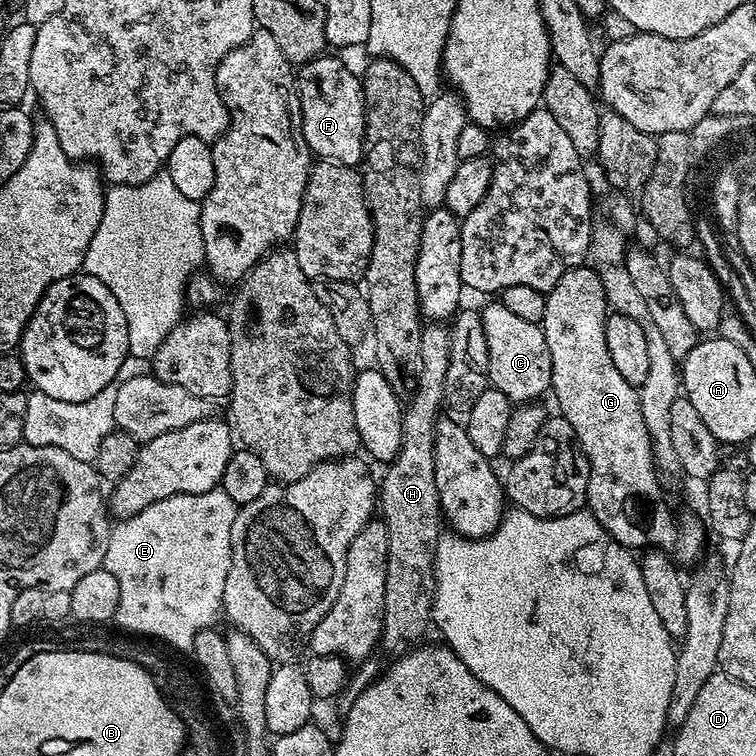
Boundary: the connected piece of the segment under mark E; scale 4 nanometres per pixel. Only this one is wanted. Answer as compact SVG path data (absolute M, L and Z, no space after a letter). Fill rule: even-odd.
M217 486L202 494L178 494L146 506L136 516L129 516L108 533L108 545L104 555L107 572L118 578L118 610L115 623L165 640L172 648L191 649L194 638L203 628L213 627L222 612L222 601L226 590L226 578L232 561L230 530L234 526L237 505L230 494Z

